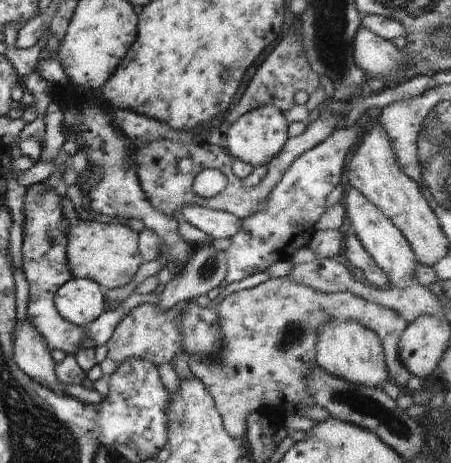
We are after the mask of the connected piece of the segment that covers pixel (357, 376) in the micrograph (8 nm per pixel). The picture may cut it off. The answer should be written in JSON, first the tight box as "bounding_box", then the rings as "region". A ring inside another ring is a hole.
{"bounding_box":[315,319,389,388],"region":[[[330,319],[319,326],[315,352],[318,366],[329,374],[352,383],[382,388],[382,383],[386,382],[389,376],[382,342],[370,328],[356,320]]]}

